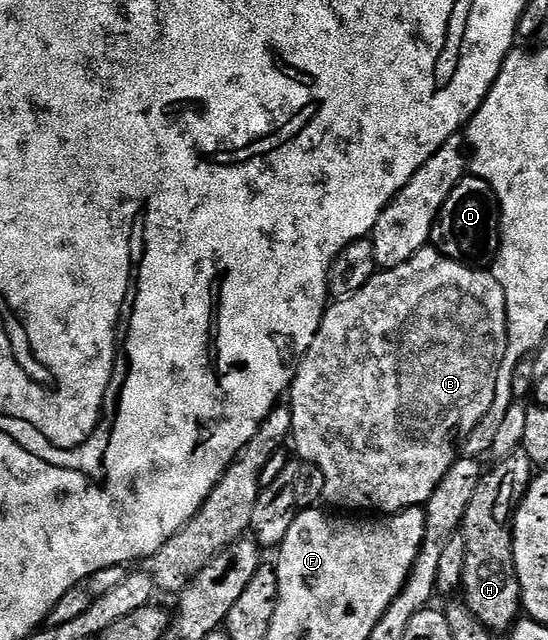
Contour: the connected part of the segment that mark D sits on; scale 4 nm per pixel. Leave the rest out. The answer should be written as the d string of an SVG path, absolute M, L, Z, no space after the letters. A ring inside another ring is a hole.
M467 174L451 190L451 198L441 211L436 231L443 245L445 255L452 260L464 258L469 262L492 261L501 250L501 204L493 194L493 187L483 178Z

